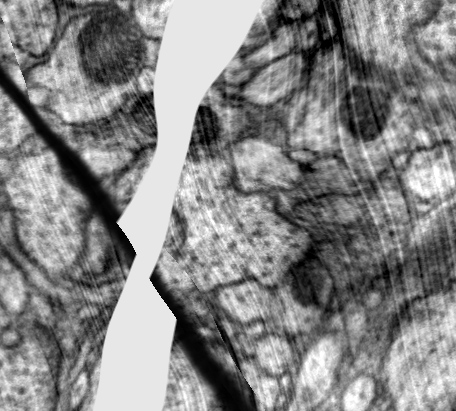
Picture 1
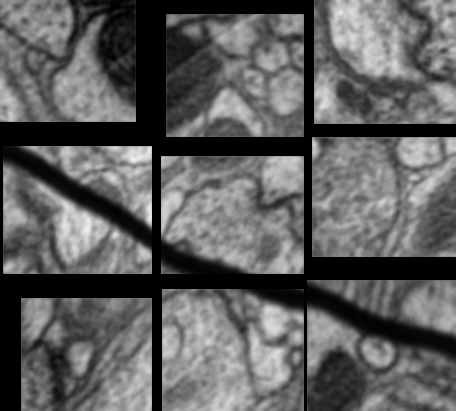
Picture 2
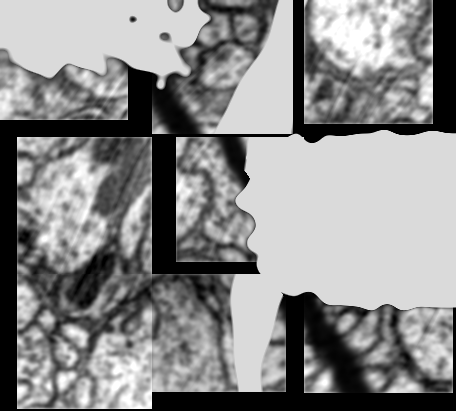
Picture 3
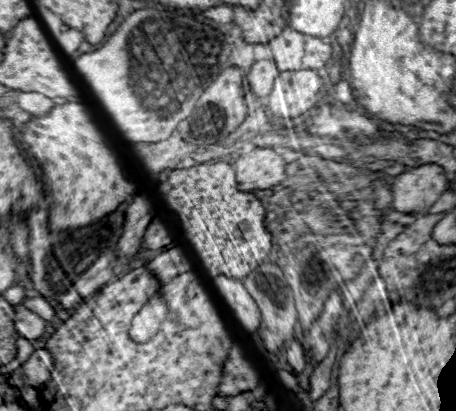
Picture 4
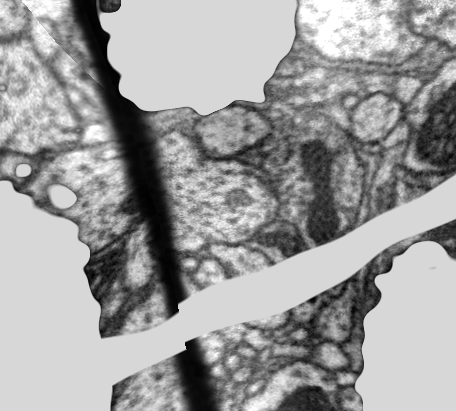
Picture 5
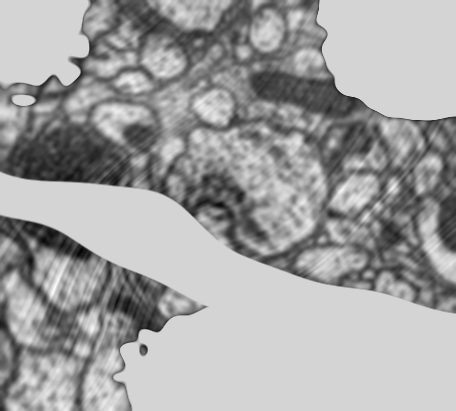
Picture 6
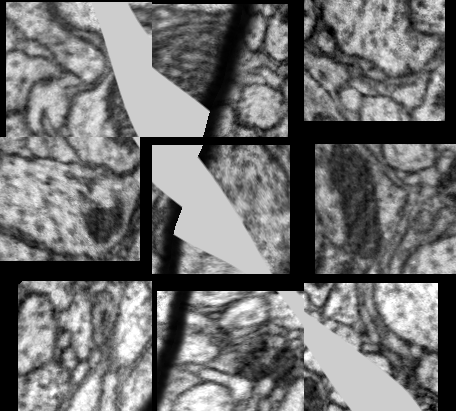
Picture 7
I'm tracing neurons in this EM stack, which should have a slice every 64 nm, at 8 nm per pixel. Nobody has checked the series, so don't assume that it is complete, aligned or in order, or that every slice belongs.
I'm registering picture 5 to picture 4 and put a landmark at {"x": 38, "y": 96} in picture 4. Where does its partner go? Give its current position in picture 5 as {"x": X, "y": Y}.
{"x": 26, "y": 157}

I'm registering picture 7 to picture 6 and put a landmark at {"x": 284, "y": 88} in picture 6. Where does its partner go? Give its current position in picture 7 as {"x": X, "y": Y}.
{"x": 357, "y": 191}

